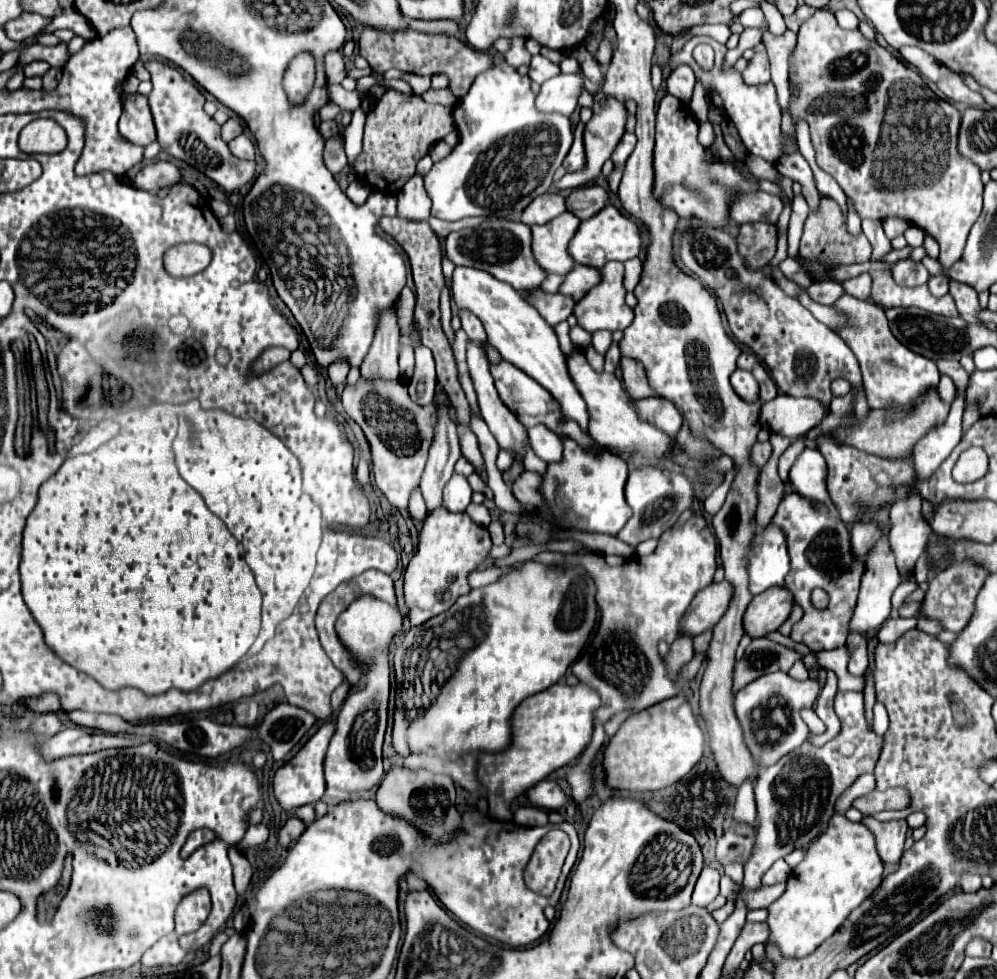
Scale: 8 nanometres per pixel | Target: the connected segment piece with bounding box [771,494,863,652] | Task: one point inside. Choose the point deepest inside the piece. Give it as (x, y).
(818, 546)

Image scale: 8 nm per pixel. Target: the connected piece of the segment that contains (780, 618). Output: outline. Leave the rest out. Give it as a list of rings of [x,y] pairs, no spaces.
[[[769,588],[757,594],[743,616],[743,630],[749,638],[761,638],[777,630],[789,616],[793,596],[785,588]]]

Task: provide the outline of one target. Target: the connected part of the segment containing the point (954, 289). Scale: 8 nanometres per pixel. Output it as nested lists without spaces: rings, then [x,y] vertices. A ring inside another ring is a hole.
[[[949,278],[949,294],[953,296],[955,306],[957,306],[959,314],[961,314],[961,318],[975,324],[977,322],[975,314],[981,310],[979,308],[979,300],[977,300],[977,292],[971,286],[955,282],[955,280]]]

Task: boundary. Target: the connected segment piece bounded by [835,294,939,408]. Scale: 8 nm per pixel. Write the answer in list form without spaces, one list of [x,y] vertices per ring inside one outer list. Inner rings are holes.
[[[845,294],[843,298],[837,300],[835,308],[845,312],[849,318],[849,326],[841,330],[841,336],[847,342],[847,346],[853,350],[853,354],[857,354],[863,372],[863,386],[871,408],[883,408],[887,400],[899,400],[899,404],[909,404],[919,396],[927,394],[931,388],[937,388],[939,370],[935,362],[905,348],[891,334],[887,316],[879,306]]]

